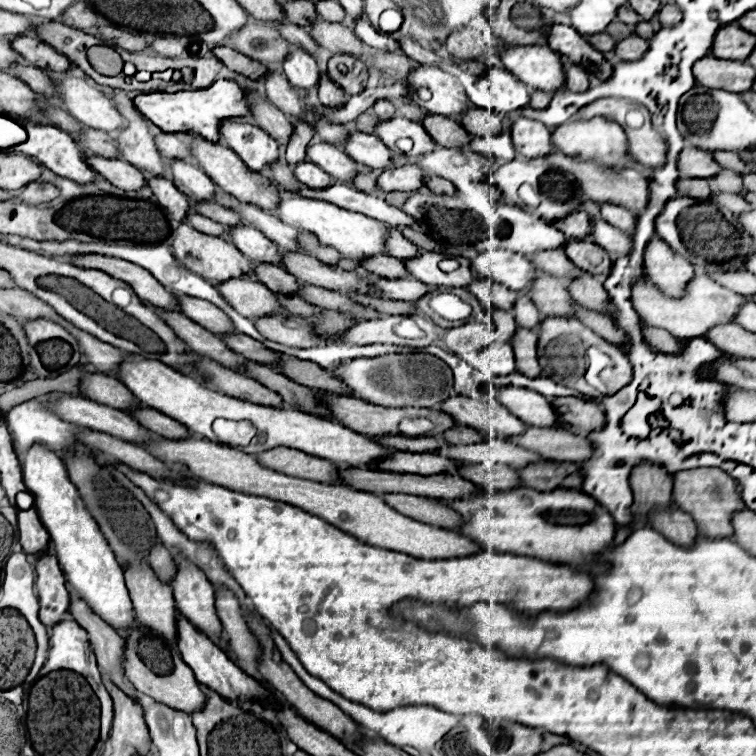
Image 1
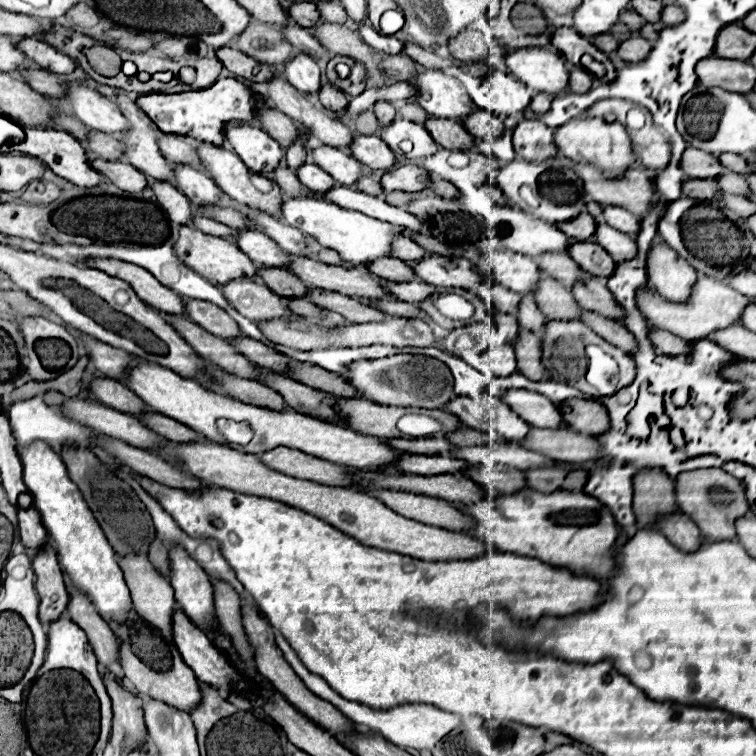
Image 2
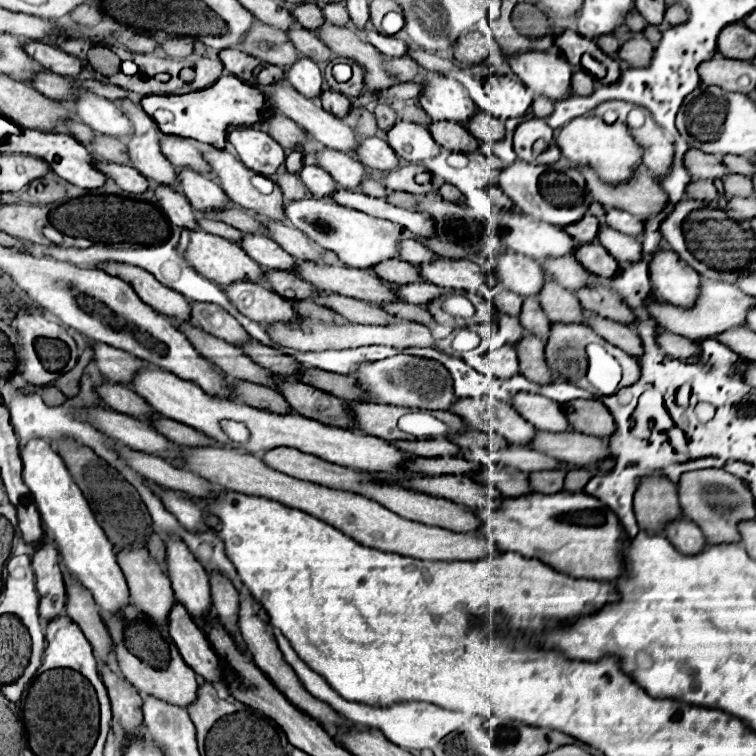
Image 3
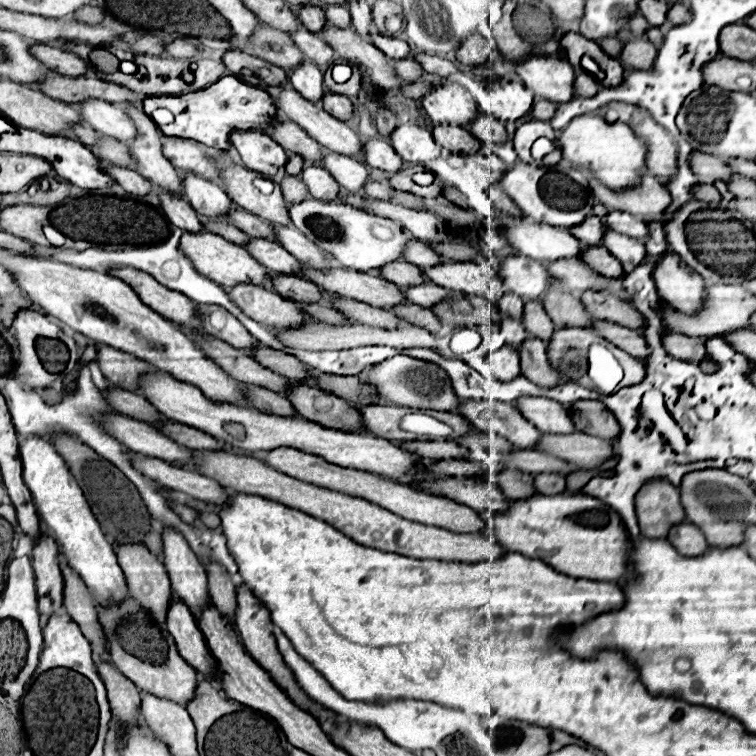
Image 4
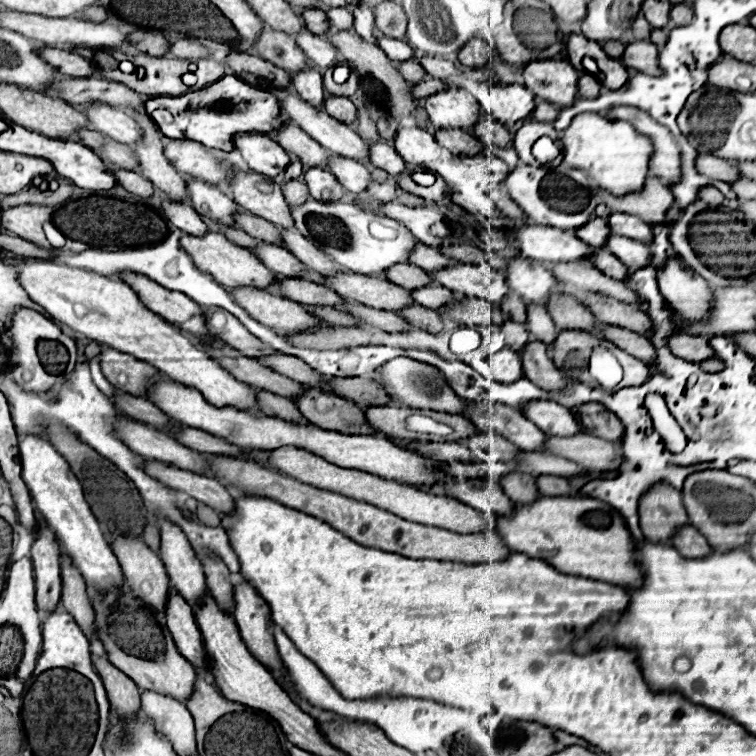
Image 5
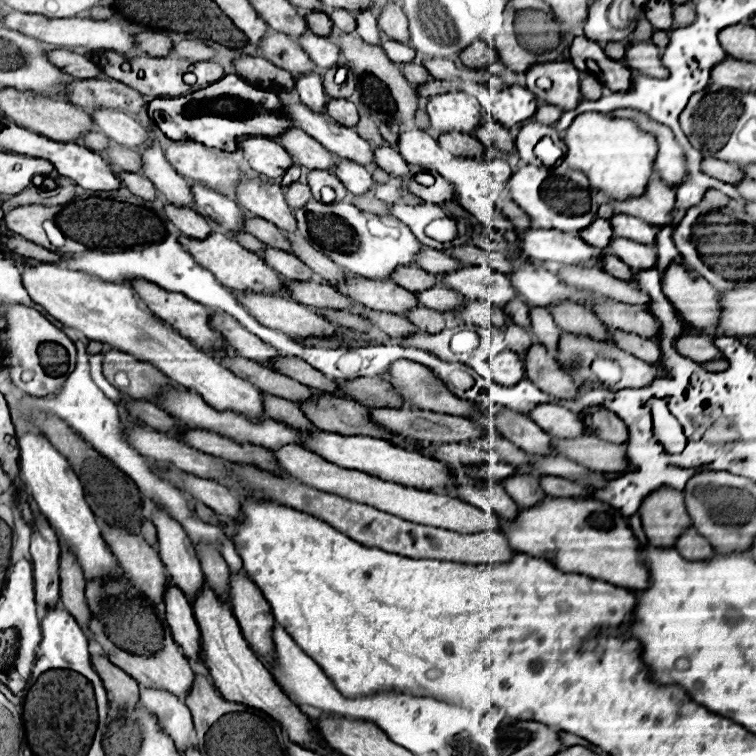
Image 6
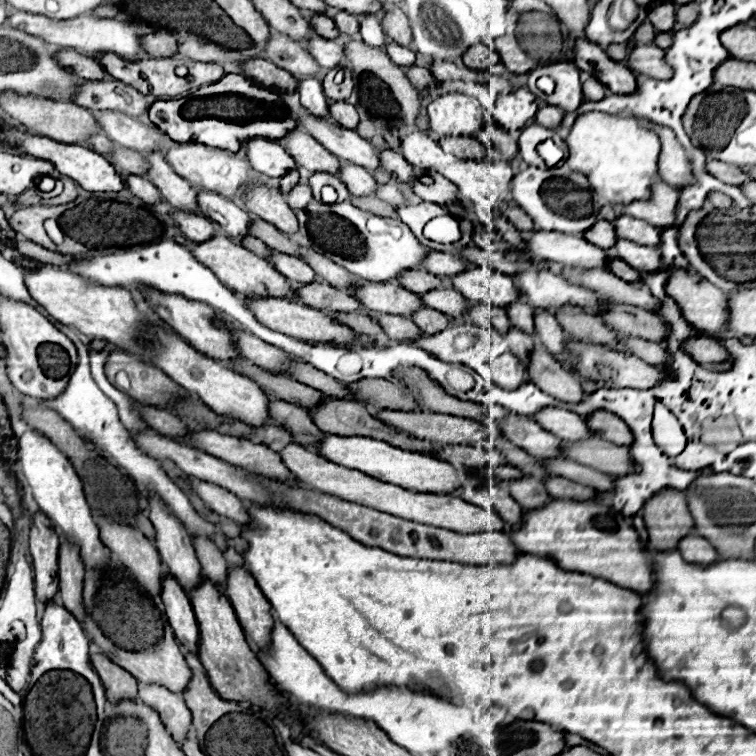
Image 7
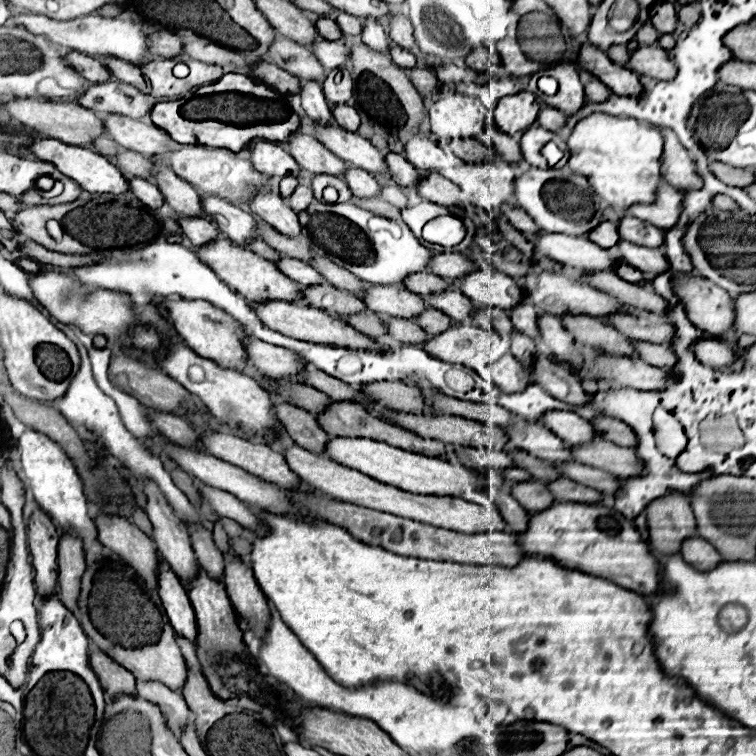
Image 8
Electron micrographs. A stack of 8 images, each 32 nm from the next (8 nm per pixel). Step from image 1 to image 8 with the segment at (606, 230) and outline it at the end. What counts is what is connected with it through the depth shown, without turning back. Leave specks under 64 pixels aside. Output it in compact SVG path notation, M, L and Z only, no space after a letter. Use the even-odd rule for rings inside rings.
M620 240L618 248L622 252L622 260L630 262L630 266L644 274L662 274L662 270L670 270L670 264L662 258L662 248L646 248L628 240Z

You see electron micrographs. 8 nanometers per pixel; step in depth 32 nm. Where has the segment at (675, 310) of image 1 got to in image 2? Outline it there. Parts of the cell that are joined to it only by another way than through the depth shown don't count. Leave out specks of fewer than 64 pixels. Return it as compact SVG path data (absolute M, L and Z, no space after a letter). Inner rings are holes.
M698 276L698 280L694 282L692 294L686 302L672 302L666 300L664 296L660 296L650 284L646 288L638 288L636 290L636 306L638 310L646 316L648 324L654 328L662 328L672 332L674 336L680 336L684 340L696 340L696 338L706 338L710 334L710 330L718 330L718 326L730 326L736 324L740 314L742 314L742 306L746 306L746 302L754 302L752 298L728 288L726 284L708 278L708 276Z

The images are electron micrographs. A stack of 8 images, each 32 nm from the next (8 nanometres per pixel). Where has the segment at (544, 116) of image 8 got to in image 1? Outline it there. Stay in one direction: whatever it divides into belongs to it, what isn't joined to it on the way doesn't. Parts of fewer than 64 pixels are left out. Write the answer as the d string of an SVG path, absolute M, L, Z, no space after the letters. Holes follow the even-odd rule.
M542 90L532 92L528 106L530 106L530 108L536 108L536 110L544 110L544 108L550 104L550 94L552 94L552 92L542 92Z

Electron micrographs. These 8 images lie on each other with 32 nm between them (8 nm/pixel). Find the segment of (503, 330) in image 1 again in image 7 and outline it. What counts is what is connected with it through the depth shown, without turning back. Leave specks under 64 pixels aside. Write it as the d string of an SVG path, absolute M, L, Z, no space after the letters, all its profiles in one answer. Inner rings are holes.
M512 326L506 334L506 340L508 340L508 348L510 352L518 354L518 358L522 358L522 362L526 364L526 356L530 354L530 350L534 348L534 338L526 332L522 332L520 328Z

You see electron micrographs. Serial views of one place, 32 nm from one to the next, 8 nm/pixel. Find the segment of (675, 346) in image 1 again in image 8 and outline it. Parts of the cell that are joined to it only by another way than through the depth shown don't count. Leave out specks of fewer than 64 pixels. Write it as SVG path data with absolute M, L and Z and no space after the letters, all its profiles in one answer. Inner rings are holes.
M698 340L694 344L694 354L704 366L738 366L738 358L730 346L720 340Z

